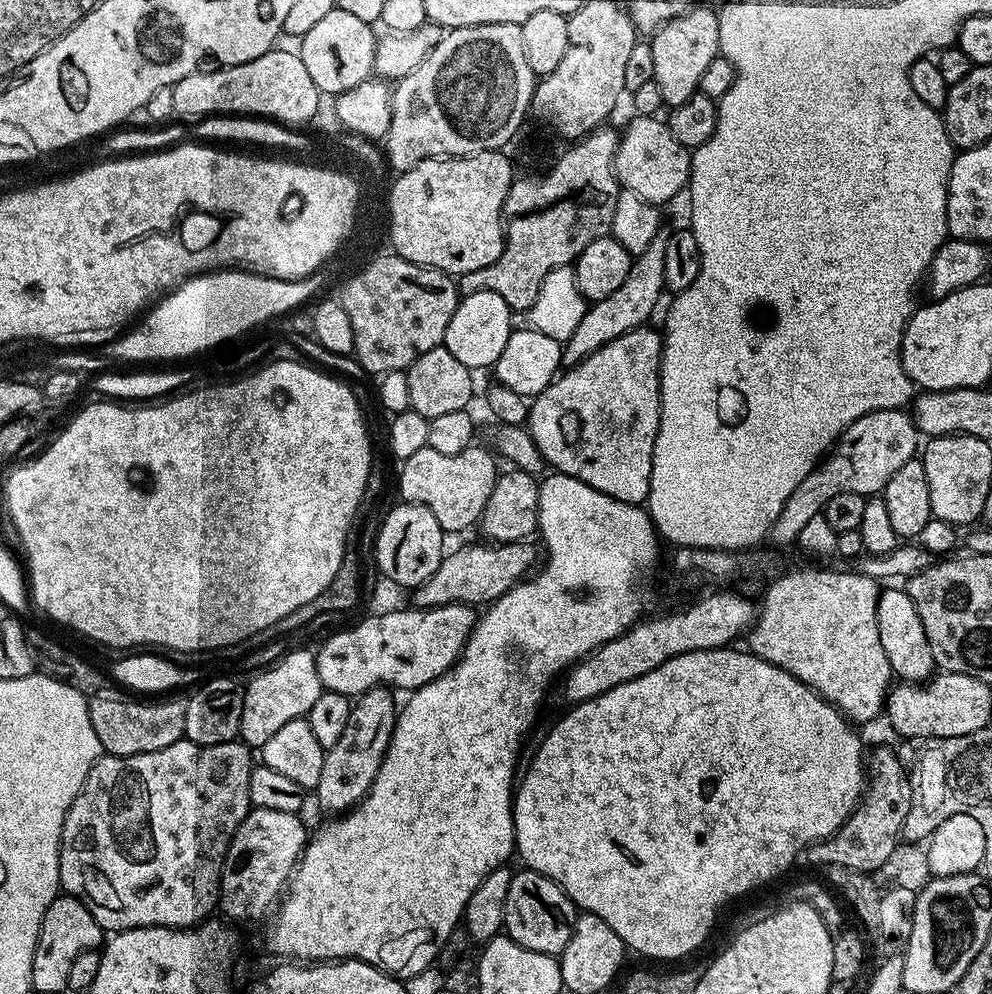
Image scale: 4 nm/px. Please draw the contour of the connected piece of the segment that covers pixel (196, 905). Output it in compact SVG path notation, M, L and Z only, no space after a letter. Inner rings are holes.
M182 739L174 746L133 756L101 755L90 770L78 798L66 814L60 839L60 886L67 895L81 900L94 914L100 927L109 933L123 932L125 928L191 928L207 921L217 911L220 899L220 871L224 869L224 859L230 842L238 826L248 817L252 808L250 802L250 774L254 767L254 752L239 739L225 744L195 744L193 740Z

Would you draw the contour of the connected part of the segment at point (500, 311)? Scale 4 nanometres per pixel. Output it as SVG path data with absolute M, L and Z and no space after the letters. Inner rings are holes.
M482 290L478 294L463 297L454 310L454 318L450 318L450 326L446 326L446 334L442 347L450 350L462 366L479 370L491 369L498 362L502 350L506 350L506 342L514 330L514 313L502 294L494 294L490 290Z

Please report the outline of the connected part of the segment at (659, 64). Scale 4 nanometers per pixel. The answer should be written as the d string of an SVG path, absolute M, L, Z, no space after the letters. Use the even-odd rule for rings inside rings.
M689 7L686 14L666 22L662 30L651 37L654 54L654 80L669 109L682 106L686 98L698 91L706 66L720 55L720 17L708 8Z

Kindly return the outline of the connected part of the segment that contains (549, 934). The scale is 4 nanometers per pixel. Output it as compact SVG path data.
M520 870L520 872L517 871L513 875L510 882L510 891L506 894L503 931L511 940L518 942L518 946L522 946L526 950L534 950L547 956L559 957L570 942L577 915L578 909L576 905L550 878L531 870Z

